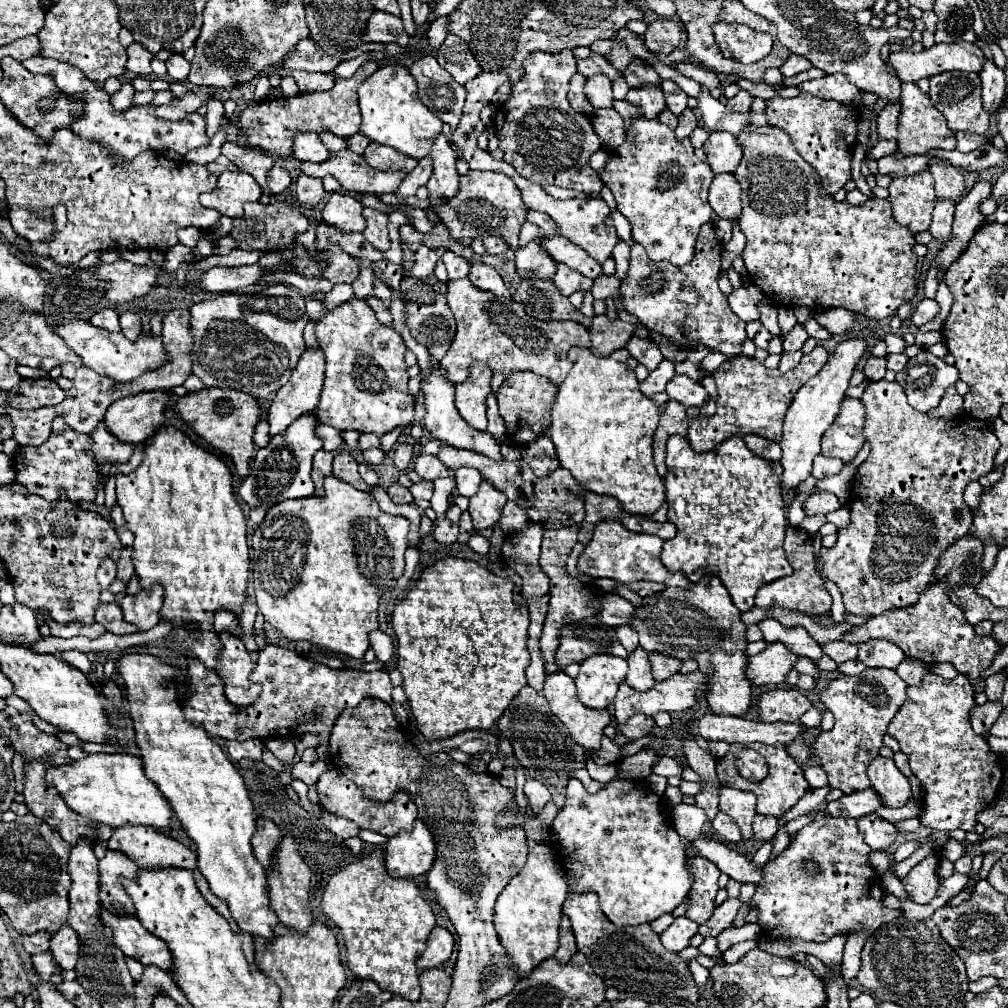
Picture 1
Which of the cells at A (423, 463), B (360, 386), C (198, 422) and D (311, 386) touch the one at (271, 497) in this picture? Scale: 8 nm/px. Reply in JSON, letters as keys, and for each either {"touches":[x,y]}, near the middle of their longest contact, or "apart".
{"A":"apart","B":{"touches":[316,416]},"C":{"touches":[250,465]},"D":{"touches":[291,423]}}

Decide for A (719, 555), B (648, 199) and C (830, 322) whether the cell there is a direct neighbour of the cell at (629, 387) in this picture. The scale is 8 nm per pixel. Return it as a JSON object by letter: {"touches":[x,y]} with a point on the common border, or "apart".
{"A":{"touches":[665,490]},"B":"apart","C":"apart"}

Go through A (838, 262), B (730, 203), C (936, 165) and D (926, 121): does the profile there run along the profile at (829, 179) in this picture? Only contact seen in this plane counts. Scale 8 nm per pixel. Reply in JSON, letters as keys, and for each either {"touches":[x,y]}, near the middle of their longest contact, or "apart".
{"A":{"touches":[802,157]},"B":"apart","C":"apart","D":"apart"}

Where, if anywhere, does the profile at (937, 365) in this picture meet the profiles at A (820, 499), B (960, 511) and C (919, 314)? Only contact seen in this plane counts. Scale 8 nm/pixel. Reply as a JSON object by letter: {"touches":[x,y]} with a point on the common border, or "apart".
{"A":"apart","B":{"touches":[907,400]},"C":"apart"}

